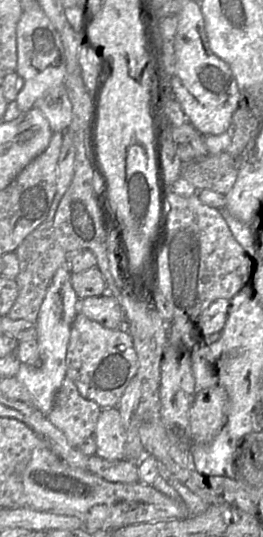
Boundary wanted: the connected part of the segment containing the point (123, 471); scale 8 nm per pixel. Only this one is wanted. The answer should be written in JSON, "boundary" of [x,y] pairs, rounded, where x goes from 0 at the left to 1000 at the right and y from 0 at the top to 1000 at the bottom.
{"boundary":[[[365,847],[335,855],[335,875],[414,898],[525,898],[521,870],[517,862],[483,855],[418,858]]]}

